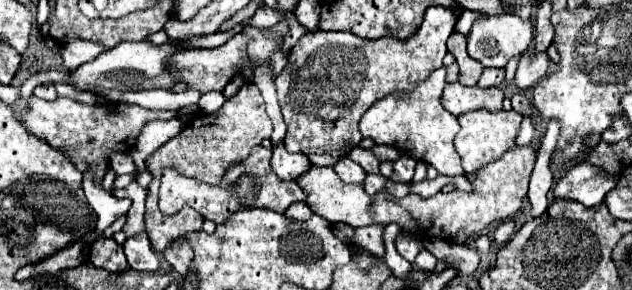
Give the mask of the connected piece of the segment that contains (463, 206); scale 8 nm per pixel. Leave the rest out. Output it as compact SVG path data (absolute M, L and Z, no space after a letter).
M514 146L508 150L500 160L486 164L472 182L472 192L448 192L448 194L434 194L430 198L422 198L418 194L408 194L404 198L394 198L382 188L376 196L366 194L364 184L346 184L334 172L332 166L316 168L312 166L308 174L298 178L298 184L308 194L306 204L312 208L314 214L330 222L346 222L350 226L364 226L364 224L392 224L396 222L402 232L414 234L418 238L456 238L458 232L466 234L466 242L476 238L480 230L490 226L492 222L500 222L510 218L522 208L522 200L528 194L528 180L536 162L536 146Z

